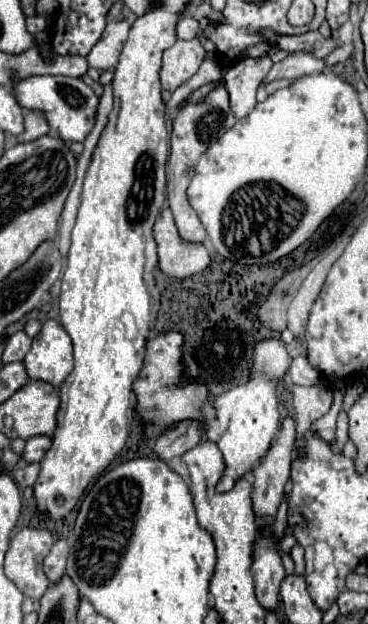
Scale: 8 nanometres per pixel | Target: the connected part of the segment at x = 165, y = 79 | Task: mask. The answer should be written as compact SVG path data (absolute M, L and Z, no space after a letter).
M178 39L170 49L164 51L164 63L160 71L162 89L176 91L182 83L186 83L200 67L204 59L204 47L200 39L182 41Z

